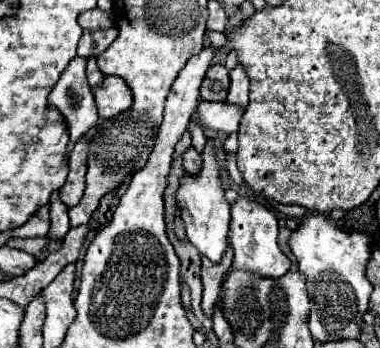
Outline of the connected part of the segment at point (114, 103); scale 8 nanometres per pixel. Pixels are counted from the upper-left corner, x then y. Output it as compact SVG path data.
M106 76L102 80L102 84L92 88L96 106L98 106L98 116L100 118L112 118L124 110L128 110L128 106L132 106L132 94L126 86L126 82L118 76Z

